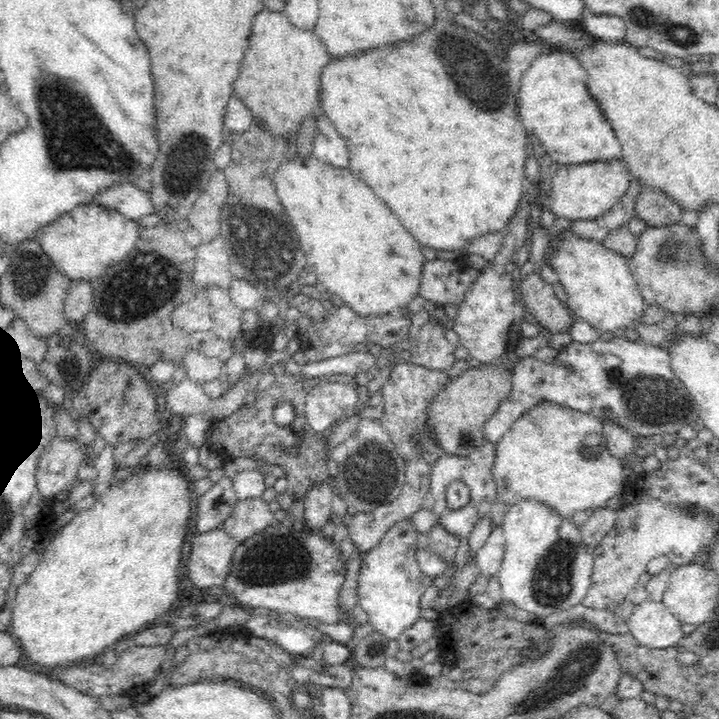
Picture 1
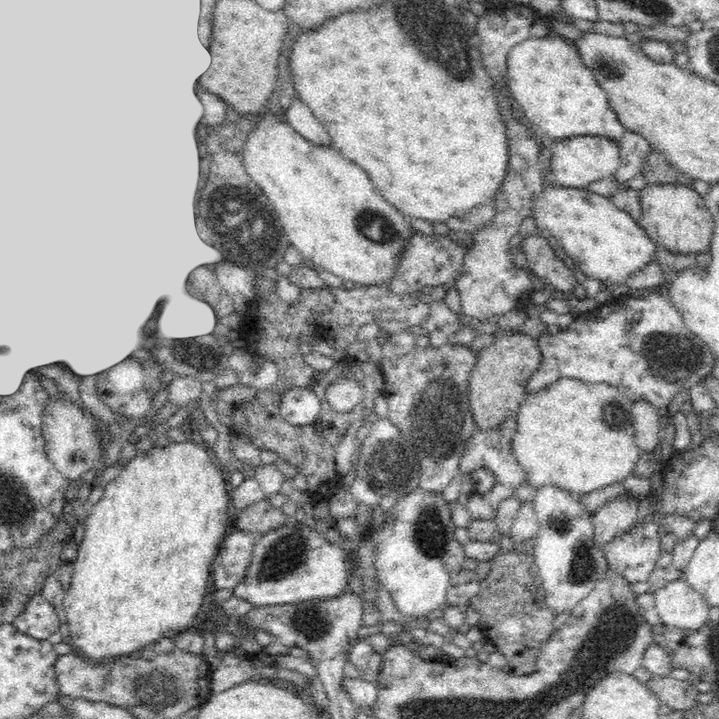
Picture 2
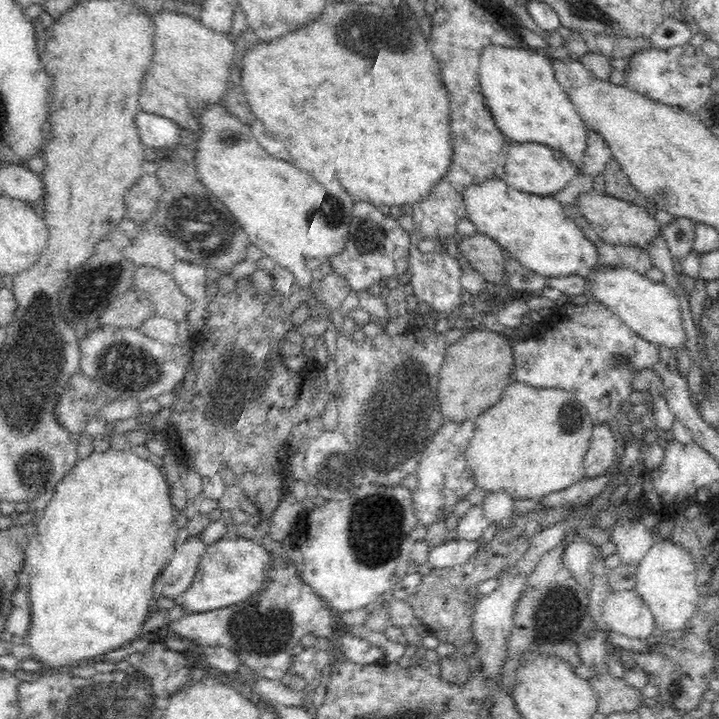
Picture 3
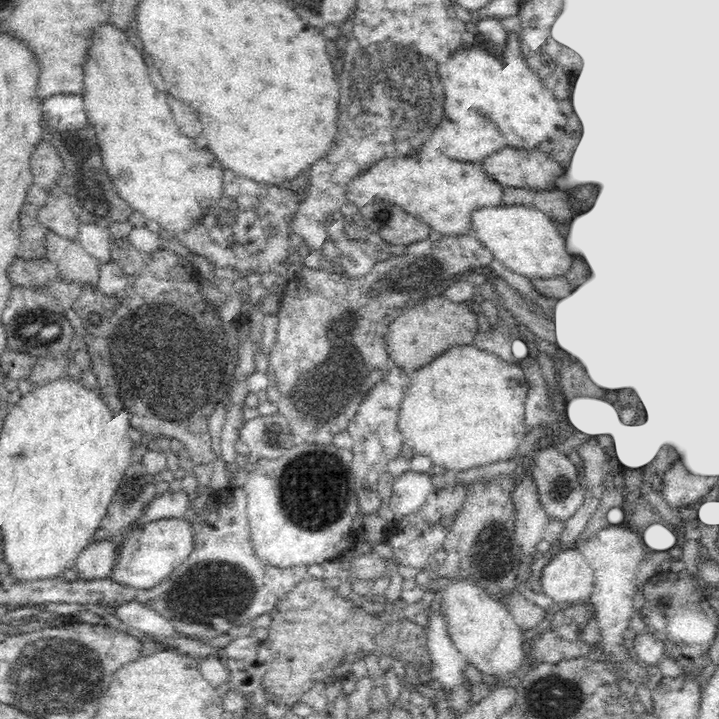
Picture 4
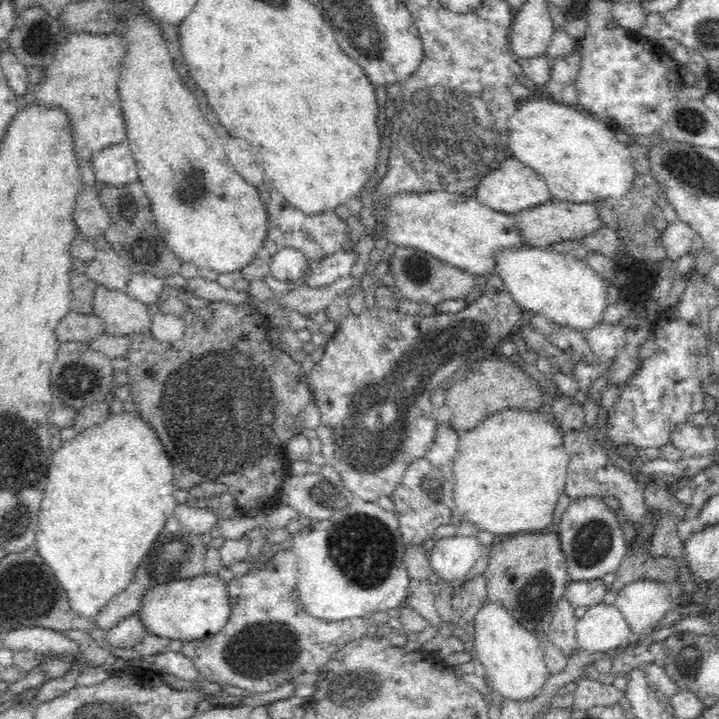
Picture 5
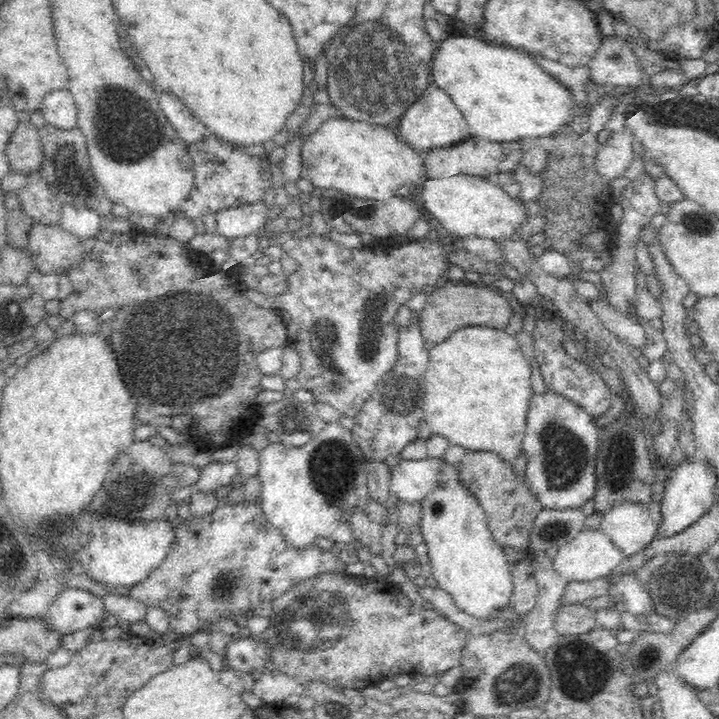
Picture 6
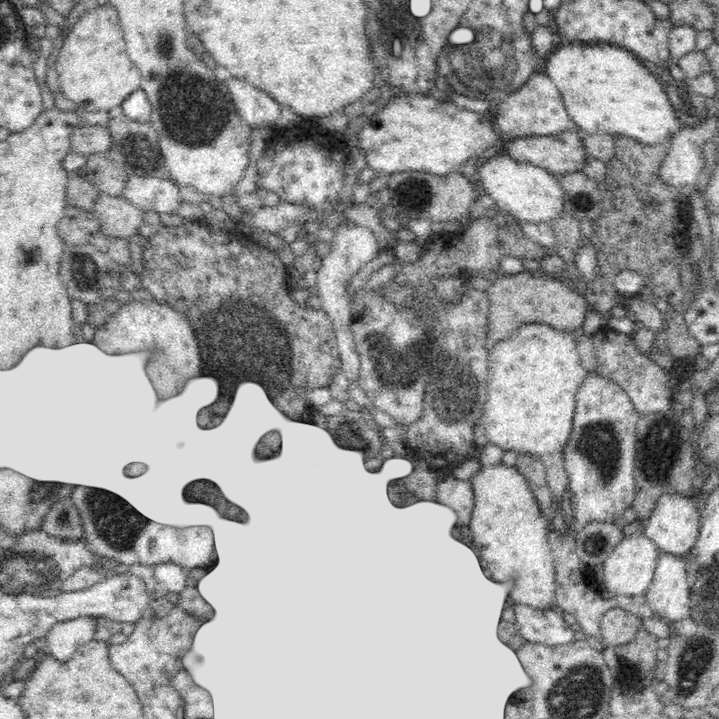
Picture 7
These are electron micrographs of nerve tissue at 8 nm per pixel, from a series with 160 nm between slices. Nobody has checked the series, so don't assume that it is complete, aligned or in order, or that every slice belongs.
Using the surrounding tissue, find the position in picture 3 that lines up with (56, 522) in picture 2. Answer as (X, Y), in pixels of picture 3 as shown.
(1, 545)

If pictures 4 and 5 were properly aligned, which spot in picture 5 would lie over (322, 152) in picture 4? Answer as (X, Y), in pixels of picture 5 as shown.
(381, 193)

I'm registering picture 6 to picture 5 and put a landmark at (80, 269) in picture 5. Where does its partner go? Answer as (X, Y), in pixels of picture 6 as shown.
(24, 210)

